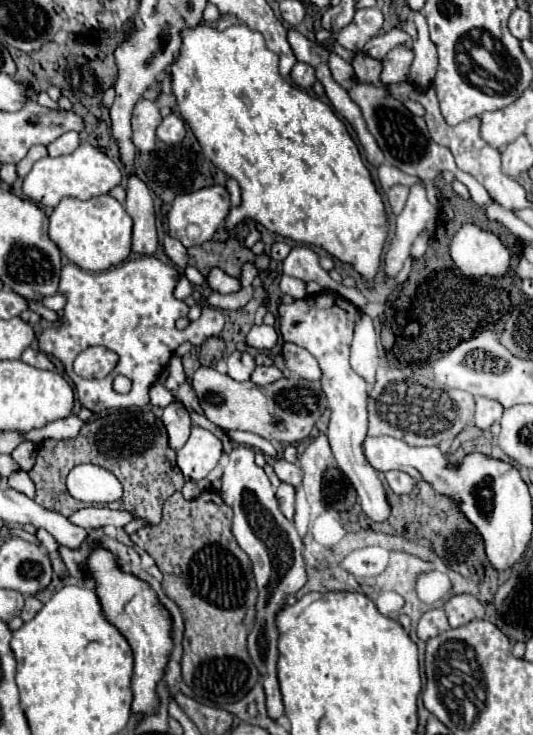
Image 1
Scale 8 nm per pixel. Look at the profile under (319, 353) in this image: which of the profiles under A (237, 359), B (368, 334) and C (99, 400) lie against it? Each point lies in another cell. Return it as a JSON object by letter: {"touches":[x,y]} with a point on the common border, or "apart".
{"A":"apart","B":{"touches":[350,353]},"C":"apart"}

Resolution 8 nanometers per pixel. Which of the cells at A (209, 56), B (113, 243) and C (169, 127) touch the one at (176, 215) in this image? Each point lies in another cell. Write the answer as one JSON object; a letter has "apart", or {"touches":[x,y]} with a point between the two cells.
{"A":{"touches":[226,216]},"B":"apart","C":"apart"}

